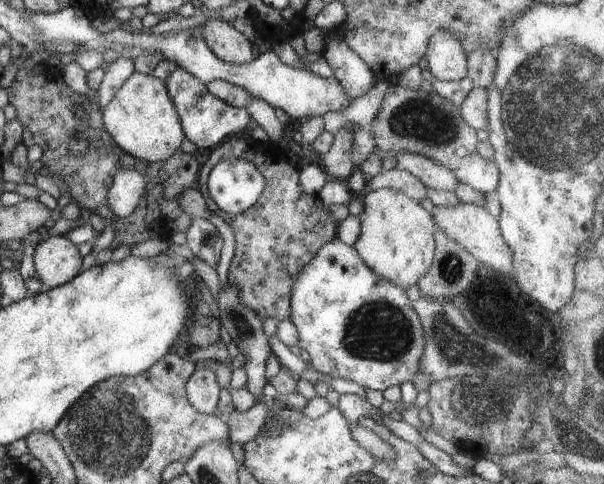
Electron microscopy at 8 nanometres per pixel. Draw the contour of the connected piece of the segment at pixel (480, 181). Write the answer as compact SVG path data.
M396 84L396 87L382 98L380 112L372 120L370 130L373 133L377 150L387 154L405 151L426 156L433 162L453 171L458 182L468 184L485 196L495 192L499 184L500 172L497 165L478 153L477 131L466 123L461 106L453 104L452 101L435 91L427 92L420 88L412 89Z

